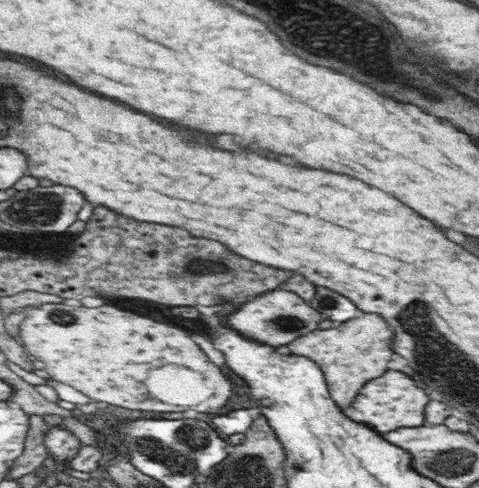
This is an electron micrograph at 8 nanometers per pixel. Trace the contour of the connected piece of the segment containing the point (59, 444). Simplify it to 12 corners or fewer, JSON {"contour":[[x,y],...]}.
{"contour":[[60,427],[44,434],[44,447],[54,456],[57,468],[70,469],[83,444]]}

